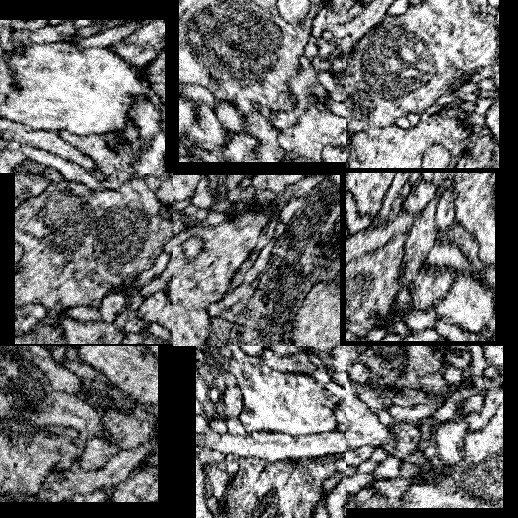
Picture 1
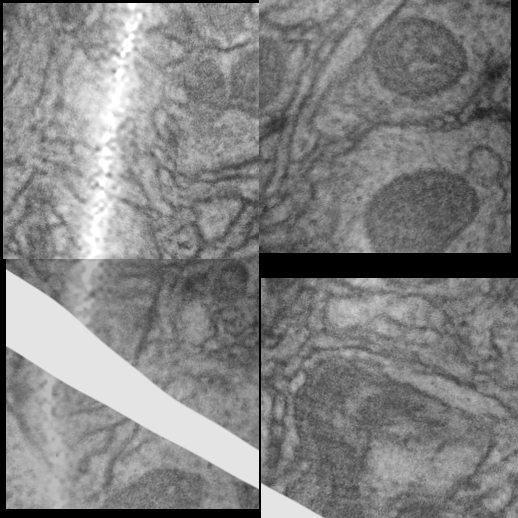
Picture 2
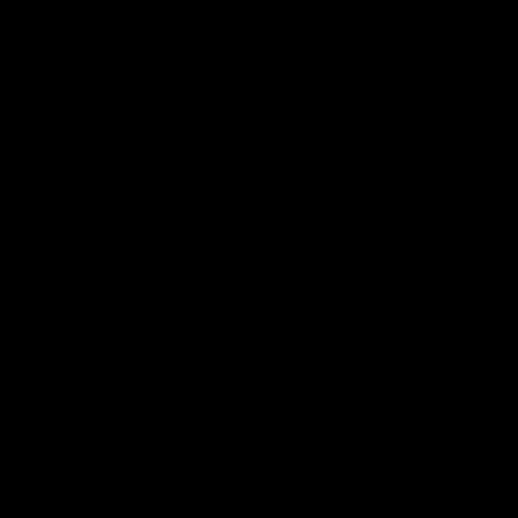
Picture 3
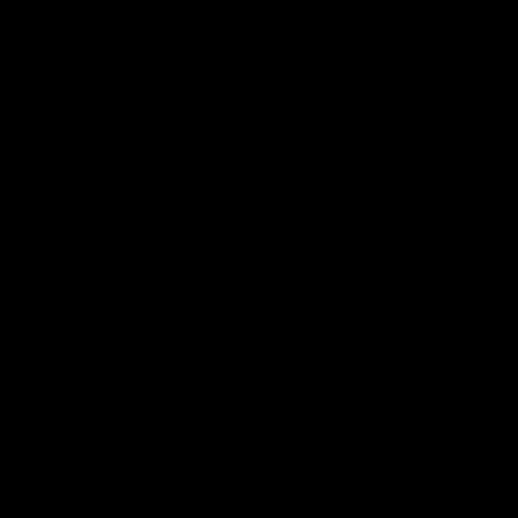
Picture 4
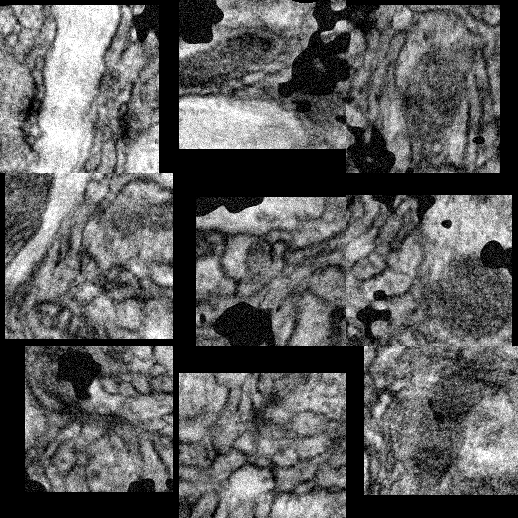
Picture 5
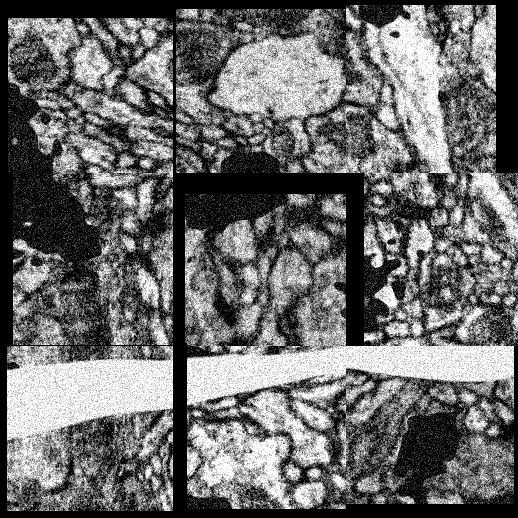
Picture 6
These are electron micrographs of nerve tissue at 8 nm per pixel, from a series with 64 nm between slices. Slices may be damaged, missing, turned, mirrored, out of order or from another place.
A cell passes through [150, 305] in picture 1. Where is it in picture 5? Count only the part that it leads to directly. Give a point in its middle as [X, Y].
[397, 145]

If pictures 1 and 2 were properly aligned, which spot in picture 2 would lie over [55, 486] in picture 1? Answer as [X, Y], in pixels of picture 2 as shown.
[461, 493]

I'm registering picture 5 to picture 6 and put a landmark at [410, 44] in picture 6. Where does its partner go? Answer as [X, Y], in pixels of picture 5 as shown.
[58, 142]

